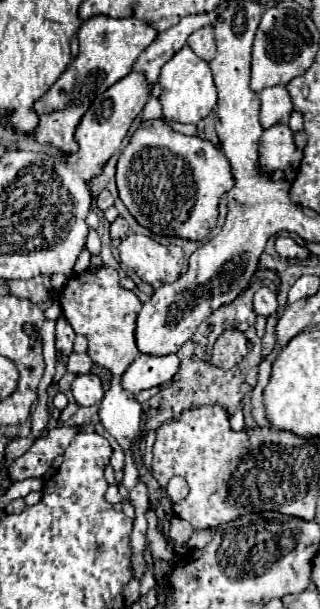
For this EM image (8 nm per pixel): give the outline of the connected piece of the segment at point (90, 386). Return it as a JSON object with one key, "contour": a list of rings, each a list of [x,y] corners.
{"contour":[[[76,375],[72,381],[72,395],[80,407],[90,407],[98,403],[104,395],[100,379],[96,375]]]}

